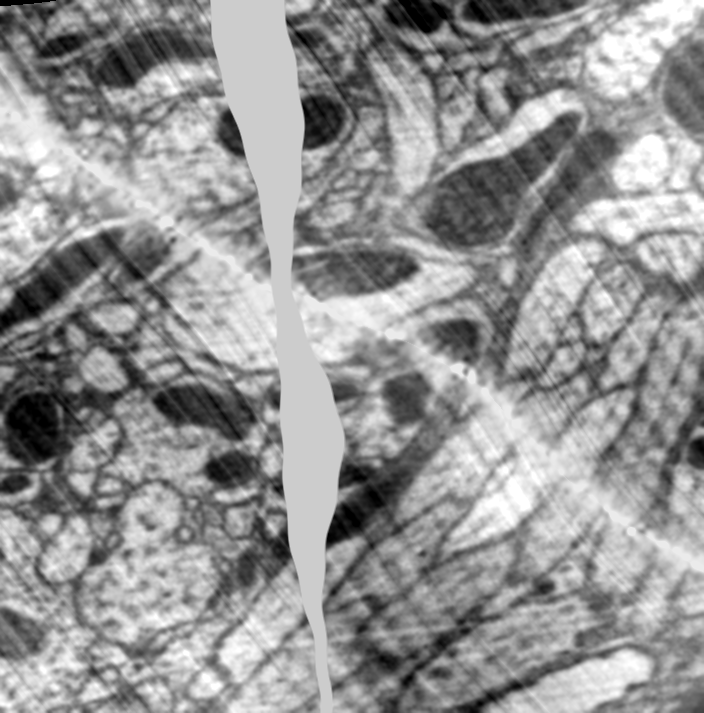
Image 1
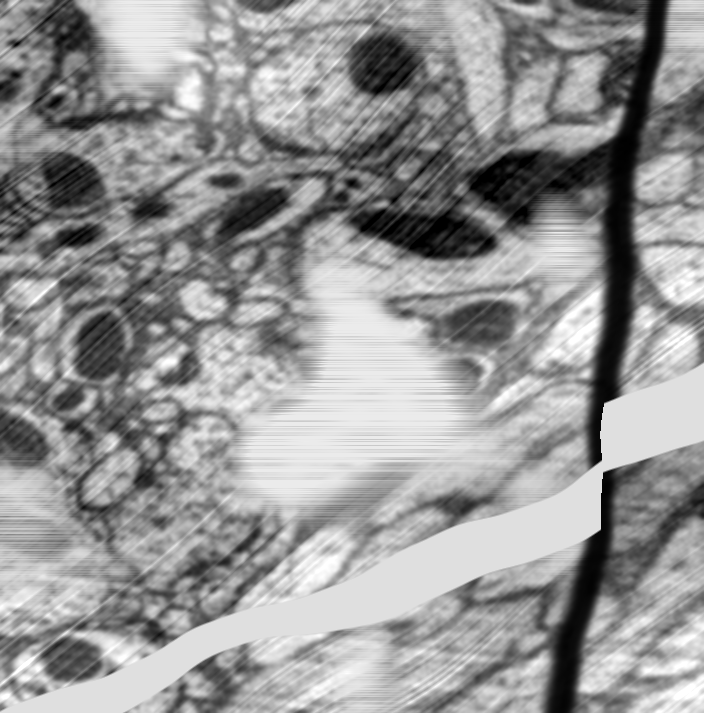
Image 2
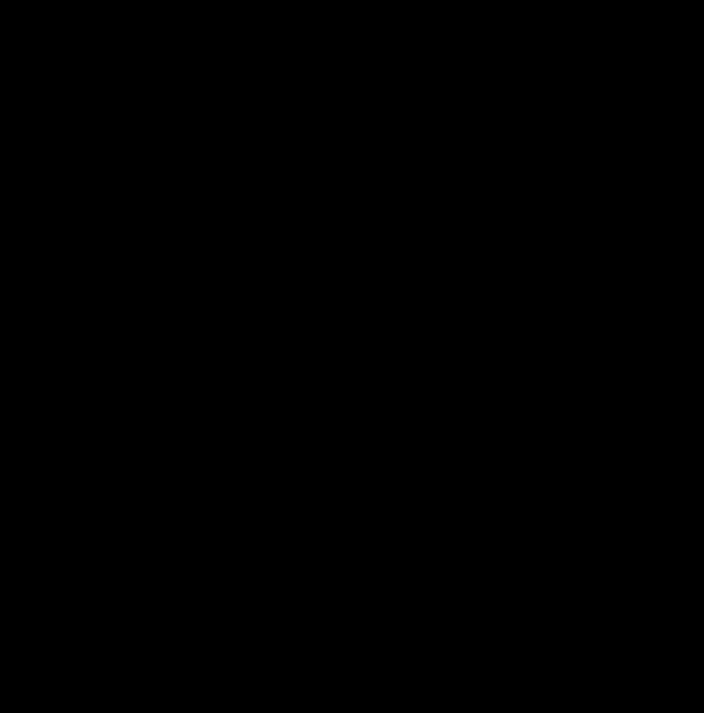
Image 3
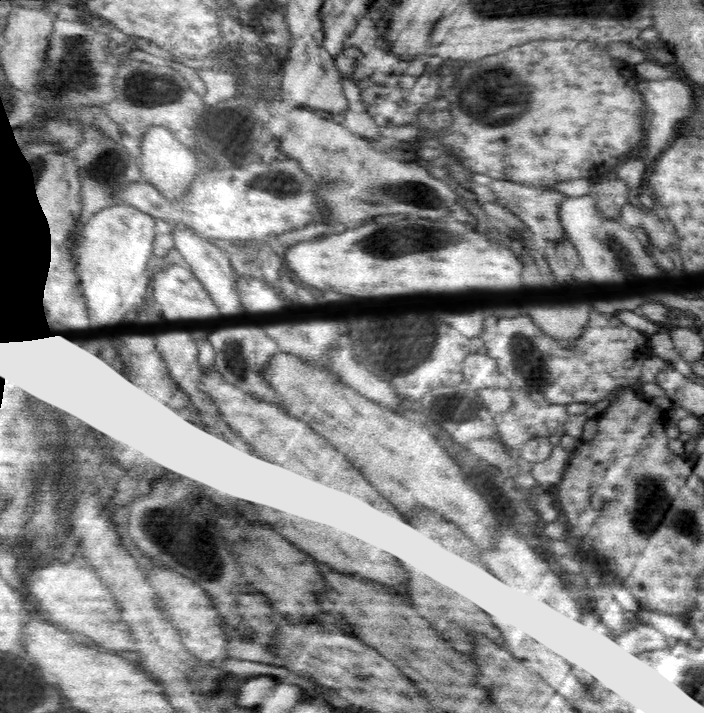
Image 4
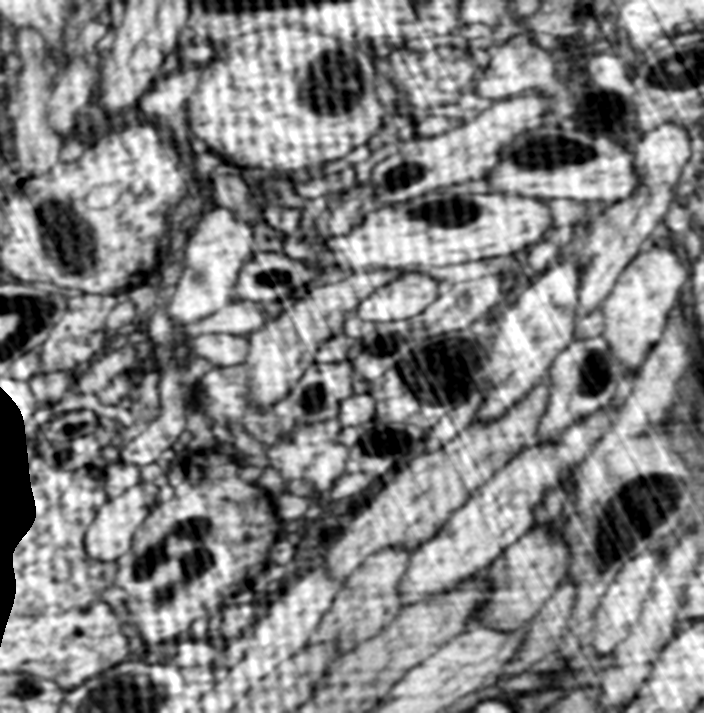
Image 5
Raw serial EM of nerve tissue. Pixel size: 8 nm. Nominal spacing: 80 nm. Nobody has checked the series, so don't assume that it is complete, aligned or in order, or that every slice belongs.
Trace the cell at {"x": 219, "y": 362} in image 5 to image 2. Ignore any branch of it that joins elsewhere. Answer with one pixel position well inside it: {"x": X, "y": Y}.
{"x": 200, "y": 302}

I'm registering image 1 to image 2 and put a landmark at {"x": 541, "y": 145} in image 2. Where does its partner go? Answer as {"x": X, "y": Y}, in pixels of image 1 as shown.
{"x": 464, "y": 164}

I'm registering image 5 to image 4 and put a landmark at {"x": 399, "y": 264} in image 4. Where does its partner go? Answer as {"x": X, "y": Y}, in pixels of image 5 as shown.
{"x": 438, "y": 236}

